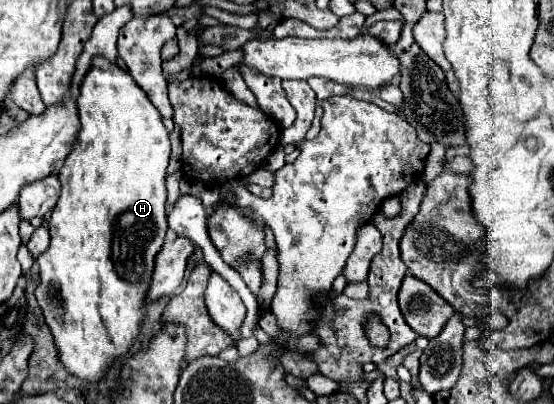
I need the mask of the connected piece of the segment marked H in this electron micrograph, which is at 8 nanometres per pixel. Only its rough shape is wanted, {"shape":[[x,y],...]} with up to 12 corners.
{"shape":[[93,58],[35,290],[97,382],[145,316],[169,132]]}

